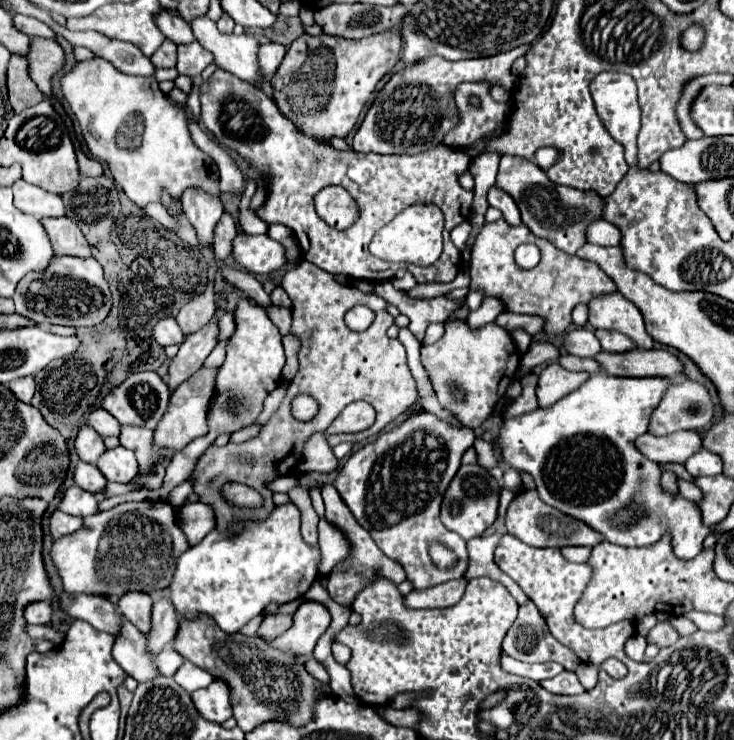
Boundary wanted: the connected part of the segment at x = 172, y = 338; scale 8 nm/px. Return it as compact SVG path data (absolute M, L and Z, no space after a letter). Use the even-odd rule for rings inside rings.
M161 318L157 322L157 326L153 326L153 332L151 332L153 340L161 346L167 346L167 344L181 344L183 342L183 332L181 328L177 326L175 318Z

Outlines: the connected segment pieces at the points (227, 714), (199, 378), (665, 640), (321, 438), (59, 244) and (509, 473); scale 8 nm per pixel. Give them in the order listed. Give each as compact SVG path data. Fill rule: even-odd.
M213 678L213 682L207 688L195 690L191 694L197 710L203 718L211 722L225 722L233 716L231 710L231 690L227 690L227 684L219 682L219 678Z
M199 368L187 382L183 382L169 400L167 412L163 414L159 426L153 432L153 442L155 442L155 450L171 450L171 452L179 452L183 450L193 438L197 436L205 436L207 434L207 424L205 424L205 414L207 414L207 404L213 396L215 390L215 368Z
M657 624L649 634L647 634L647 644L657 644L659 648L671 646L679 634L669 626L669 624Z
M327 431L311 434L303 448L303 460L297 464L295 472L335 472L339 468L339 460L327 444L328 436Z
M65 216L63 218L41 218L41 224L47 230L47 236L51 240L55 254L91 256L91 248L75 222L71 222L71 232L69 232L69 218Z
M508 468L504 472L503 476L504 488L509 488L509 490L520 491L523 489L521 477L518 471L513 468Z

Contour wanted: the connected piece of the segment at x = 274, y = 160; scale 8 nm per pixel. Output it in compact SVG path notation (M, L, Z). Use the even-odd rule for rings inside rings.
M217 68L217 70L215 70L215 74L213 74L213 76L209 78L209 80L205 80L205 82L201 82L201 84L199 84L199 100L201 100L201 122L205 124L205 128L207 128L207 132L209 132L209 134L211 134L211 136L213 136L213 138L217 140L217 144L221 144L221 146L225 146L225 148L229 148L229 150L233 150L233 152L237 152L237 154L239 154L239 156L241 156L241 158L243 158L243 160L245 160L245 162L247 162L247 164L249 164L251 168L255 168L255 170L259 172L259 176L257 176L257 184L263 184L263 186L265 186L265 190L267 190L267 198L265 198L265 202L263 202L263 206L259 206L259 210L255 210L255 216L259 216L259 218L261 218L261 220L265 220L267 224L283 224L283 226L287 226L287 228L291 228L291 230L295 232L295 236L297 236L297 242L299 242L299 246L301 246L301 252L303 252L303 258L305 258L305 260L309 260L309 262L313 262L315 266L319 266L319 268L321 268L321 270L325 270L325 272L331 272L331 274L343 274L343 276L351 276L351 278L359 278L359 280L369 280L369 282L375 282L375 280L377 280L377 282L379 282L379 280L391 280L391 278L395 276L395 272L397 272L397 268L407 268L407 270L409 270L409 272L411 272L411 274L415 276L415 280L417 280L419 284L427 284L427 282L453 282L453 280L455 280L455 276L457 276L457 272L459 272L459 264L461 264L461 252L459 252L459 250L457 250L457 248L453 246L453 242L451 242L451 238L450 238L450 233L451 230L455 228L455 226L461 224L461 222L464 222L468 219L468 209L463 208L462 203L470 203L470 209L471 209L471 203L473 202L473 198L474 198L473 191L465 190L459 184L459 182L457 182L457 176L459 176L461 172L465 172L465 170L469 168L469 162L471 162L471 156L467 156L467 152L463 152L463 150L455 150L455 148L451 150L449 146L443 146L443 144L441 144L441 146L435 146L433 150L427 150L427 152L419 152L419 154L413 154L413 156L409 156L409 154L383 154L383 156L375 156L375 154L361 154L361 152L353 152L353 150L349 150L349 152L339 152L339 150L335 150L335 148L333 148L331 144L327 144L327 142L315 142L313 138L309 138L309 136L305 136L303 132L299 132L299 130L297 130L297 128L295 128L293 124L291 124L291 120L287 120L287 118L285 118L285 116L283 116L283 114L281 114L281 112L277 110L277 106L275 106L275 102L273 102L273 100L271 100L269 96L265 96L265 94L263 94L263 92L261 92L261 90L257 88L257 86L251 86L251 84L247 84L247 82L243 82L243 80L239 80L239 78L235 78L235 76L231 74L231 72L227 72L227 70L221 70L221 68ZM329 184L341 184L341 186L343 186L343 188L345 188L345 190L347 190L347 192L349 192L349 194L351 194L351 196L353 196L355 200L357 200L357 204L359 204L359 208L361 208L361 216L359 216L359 220L357 220L357 222L355 222L355 224L353 224L351 228L347 228L347 230L338 231L335 230L334 228L331 228L326 222L323 222L323 220L321 220L321 218L317 216L317 212L315 212L315 206L313 206L313 196L315 196L315 194L317 194L317 192L319 192L319 190L321 190L323 186L329 186ZM417 202L421 202L421 204L435 204L435 206L439 206L439 208L442 210L444 214L445 224L443 229L443 239L444 239L443 254L439 256L439 260L437 260L435 264L431 264L431 266L427 266L427 268L423 268L423 266L413 266L413 264L399 264L399 262L385 262L385 260L381 260L381 258L375 258L375 256L373 256L373 254L369 252L369 242L371 242L371 238L375 236L375 232L377 232L379 228L383 228L385 224L389 224L389 222L391 222L391 220L393 220L393 218L395 218L395 216L397 216L399 212L403 212L403 210L405 210L407 206L413 206L413 204L417 204Z

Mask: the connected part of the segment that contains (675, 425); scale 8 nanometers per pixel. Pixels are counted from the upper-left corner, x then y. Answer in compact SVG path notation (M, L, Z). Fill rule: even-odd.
M683 380L669 386L665 398L653 412L649 432L667 436L679 430L701 430L711 418L713 402L709 392L693 380Z

